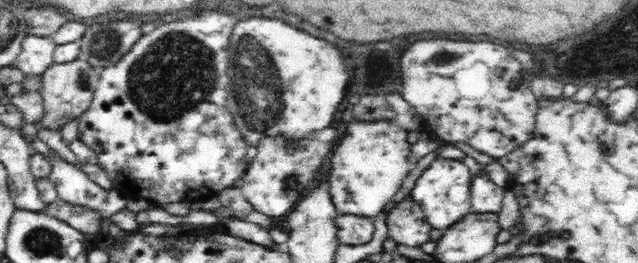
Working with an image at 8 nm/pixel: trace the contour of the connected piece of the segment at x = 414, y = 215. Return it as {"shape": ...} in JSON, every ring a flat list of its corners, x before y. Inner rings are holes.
{"shape":[[405,197,399,203,391,206,386,217,388,235,397,244,409,247,419,247,429,241,432,225,425,220,420,206,411,197]]}

